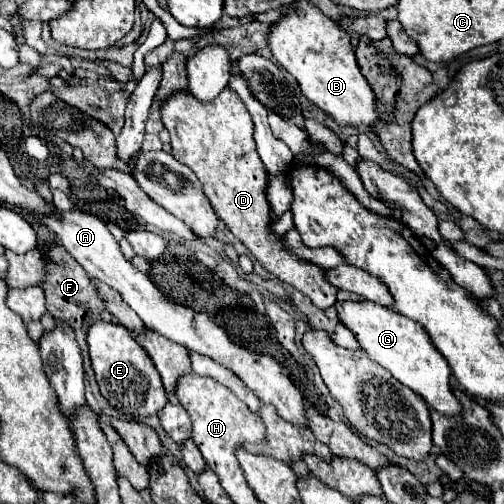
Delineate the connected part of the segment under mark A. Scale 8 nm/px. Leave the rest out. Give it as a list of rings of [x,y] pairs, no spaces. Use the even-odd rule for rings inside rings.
[[[56,210],[56,212],[60,214],[60,220],[58,218],[46,218],[46,216],[40,216],[40,214],[36,214],[36,216],[40,218],[42,224],[46,224],[58,236],[60,244],[82,264],[82,268],[88,272],[90,278],[100,280],[100,282],[108,284],[110,288],[118,290],[122,294],[124,302],[144,320],[144,324],[148,328],[156,330],[158,334],[162,334],[164,338],[168,338],[172,342],[182,344],[190,352],[198,352],[202,356],[212,358],[214,362],[220,362],[222,366],[228,366],[228,370],[232,370],[244,384],[248,384],[248,388],[264,404],[272,404],[284,420],[294,422],[294,426],[300,426],[300,428],[310,428],[308,418],[306,418],[304,396],[290,382],[290,378],[284,374],[284,368],[276,360],[272,360],[270,356],[254,354],[250,350],[236,346],[226,336],[226,332],[208,318],[208,314],[194,312],[186,306],[174,304],[168,298],[164,298],[164,294],[150,282],[150,278],[146,274],[142,274],[140,270],[136,270],[130,264],[130,260],[124,258],[118,242],[108,232],[104,222],[100,222],[96,216],[80,212],[80,210],[70,210],[70,212]]]

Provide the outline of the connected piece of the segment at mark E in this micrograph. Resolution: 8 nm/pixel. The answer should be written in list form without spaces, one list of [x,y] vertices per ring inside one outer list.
[[[98,320],[88,328],[86,340],[100,392],[116,410],[128,416],[152,416],[166,406],[168,398],[160,374],[156,374],[148,354],[144,354],[142,346],[134,342],[134,336],[124,326]]]

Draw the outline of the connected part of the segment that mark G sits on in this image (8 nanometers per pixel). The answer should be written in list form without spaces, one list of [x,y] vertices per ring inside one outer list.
[[[368,300],[336,302],[336,310],[338,310],[340,322],[354,332],[362,350],[366,350],[366,354],[374,362],[390,370],[390,374],[398,382],[402,382],[412,392],[422,396],[430,410],[436,410],[444,416],[458,416],[462,412],[462,404],[454,396],[452,386],[450,386],[450,376],[452,376],[450,366],[444,360],[444,356],[434,348],[434,344],[430,342],[430,336],[420,324],[416,324],[414,320],[398,312],[392,312],[390,308],[384,308]]]

